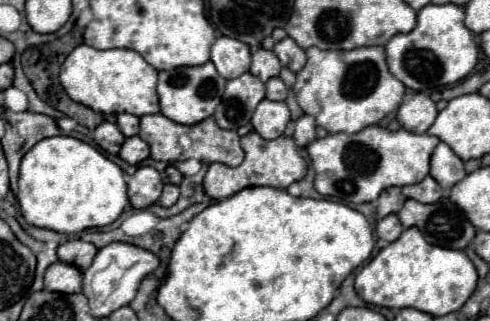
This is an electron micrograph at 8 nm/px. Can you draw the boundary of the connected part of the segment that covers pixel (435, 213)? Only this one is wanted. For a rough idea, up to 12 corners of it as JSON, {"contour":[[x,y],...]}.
{"contour":[[449,198],[407,200],[397,216],[429,244],[465,250],[465,216]]}

